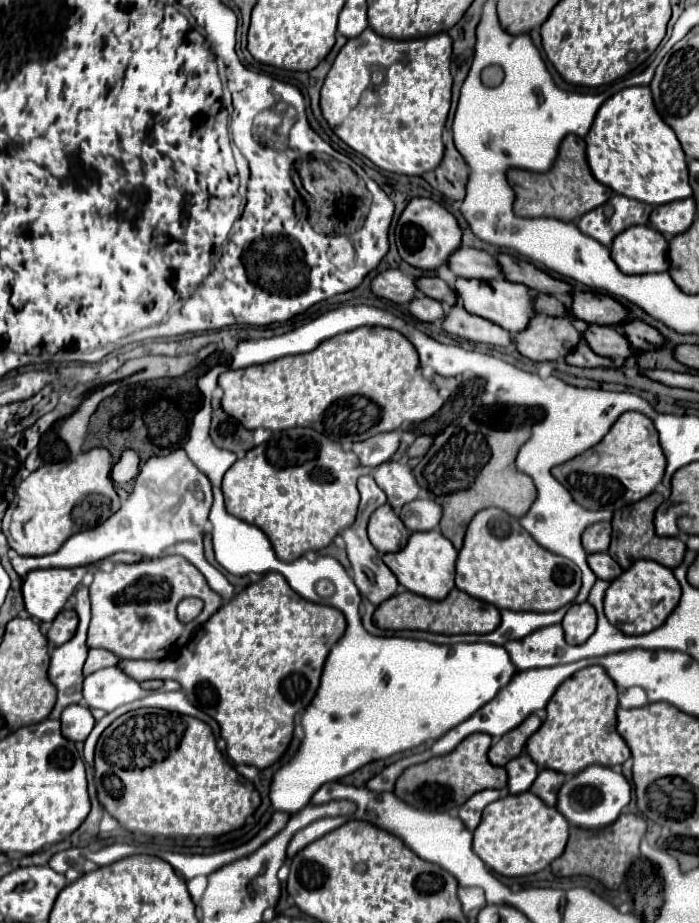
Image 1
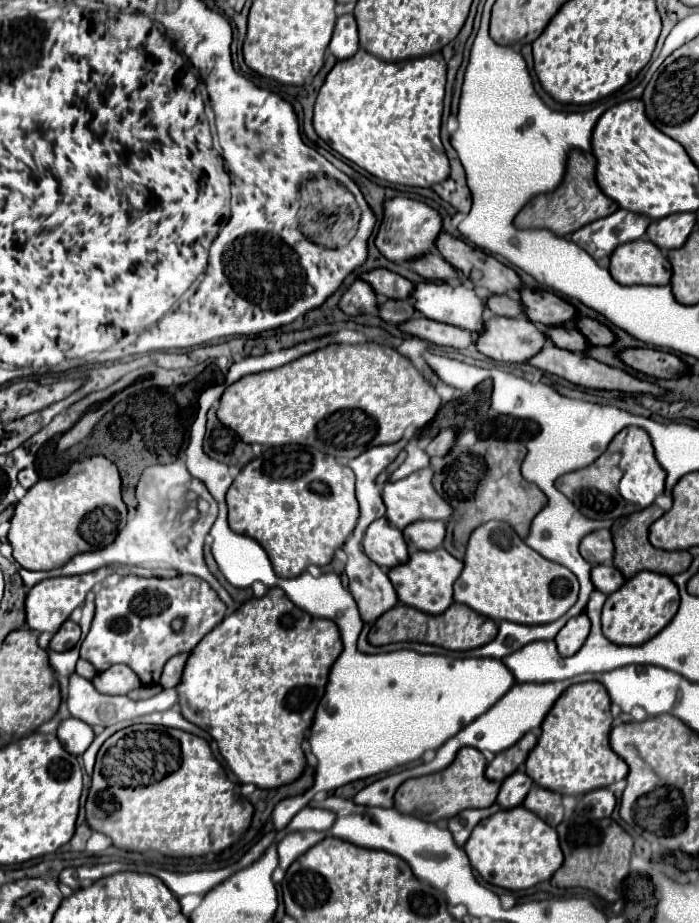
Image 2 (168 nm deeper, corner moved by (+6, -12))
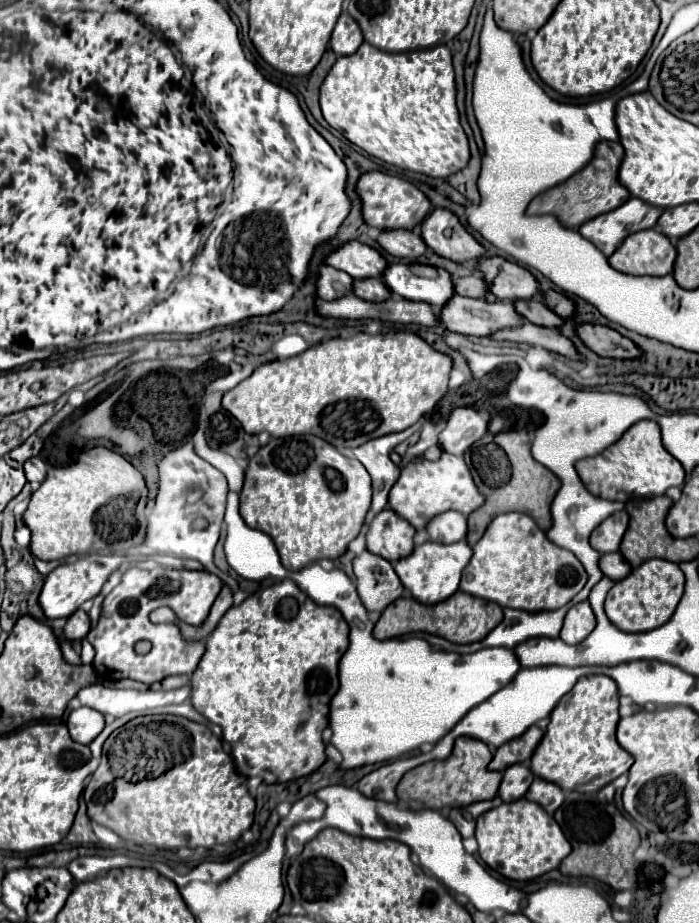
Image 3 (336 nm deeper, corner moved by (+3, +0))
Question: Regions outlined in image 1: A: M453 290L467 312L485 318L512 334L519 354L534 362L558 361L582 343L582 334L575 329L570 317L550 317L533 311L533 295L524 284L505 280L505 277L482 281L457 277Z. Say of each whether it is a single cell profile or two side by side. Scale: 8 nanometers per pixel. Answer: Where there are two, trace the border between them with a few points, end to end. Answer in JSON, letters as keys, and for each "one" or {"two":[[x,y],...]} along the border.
{"A":{"two":[[533,312],[530,315],[528,324],[512,335]]}}

